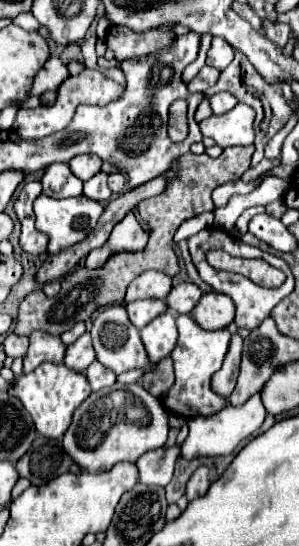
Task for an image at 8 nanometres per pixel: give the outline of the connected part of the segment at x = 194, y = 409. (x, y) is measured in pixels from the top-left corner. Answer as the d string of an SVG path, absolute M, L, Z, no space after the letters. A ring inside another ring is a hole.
M180 315L176 319L176 325L178 325L180 337L178 337L178 345L170 353L170 357L174 361L176 381L174 381L174 387L162 397L162 403L170 413L180 415L180 417L212 415L226 405L226 401L222 397L216 397L212 393L210 379L222 367L222 361L224 361L224 355L228 353L232 335L228 333L228 329L206 331L200 325L196 325L196 321L188 315Z

